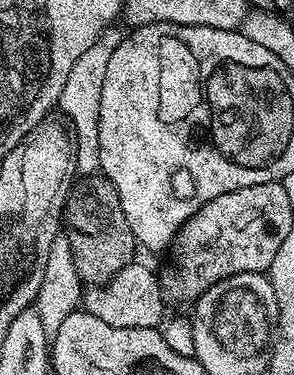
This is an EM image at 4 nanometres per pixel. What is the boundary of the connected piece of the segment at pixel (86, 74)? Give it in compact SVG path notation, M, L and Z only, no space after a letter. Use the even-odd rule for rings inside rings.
M109 28L78 56L74 68L70 68L70 74L66 76L66 88L62 88L62 96L58 103L59 113L68 117L67 125L74 135L74 157L76 169L81 175L92 176L100 170L100 149L98 148L98 116L102 104L102 83L106 80L106 67L110 64L110 56L114 56L114 48L118 48L120 41L124 39L123 29Z

